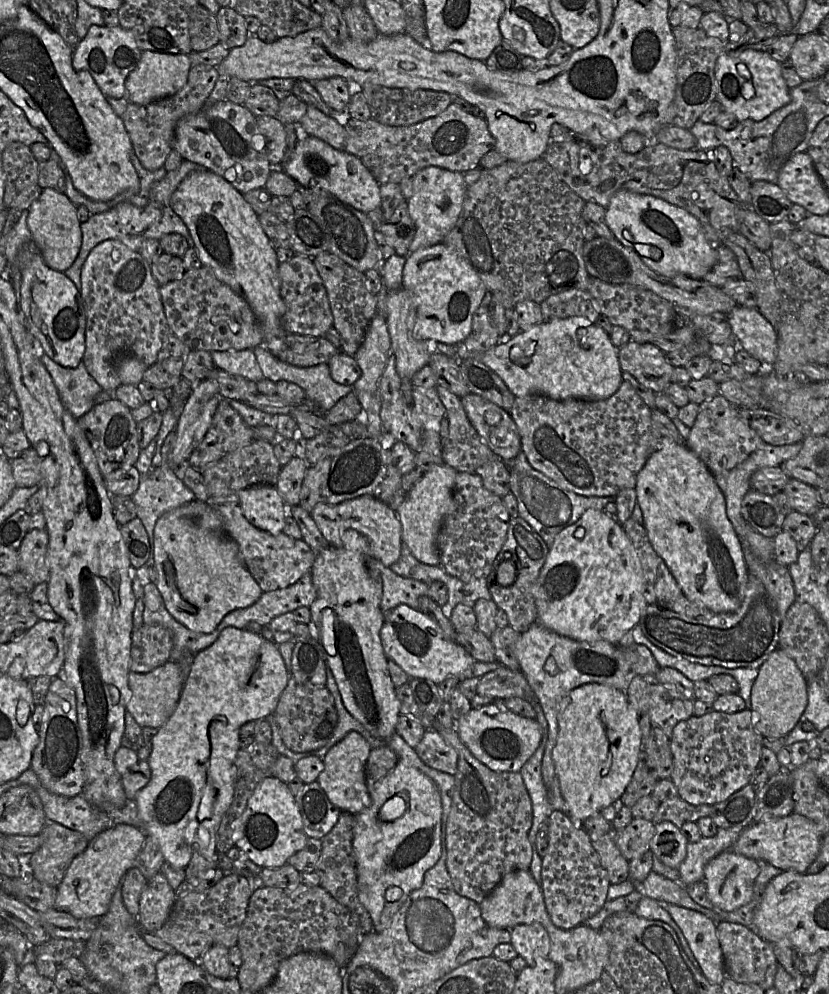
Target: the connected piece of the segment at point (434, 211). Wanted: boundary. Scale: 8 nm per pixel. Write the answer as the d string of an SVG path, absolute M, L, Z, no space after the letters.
M429 166L421 169L413 176L413 194L407 203L416 233L409 247L409 253L441 243L455 226L462 212L468 187L464 182L463 175L458 171Z

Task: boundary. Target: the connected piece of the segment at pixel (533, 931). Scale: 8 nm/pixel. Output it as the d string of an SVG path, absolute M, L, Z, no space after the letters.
M540 923L519 924L510 929L511 945L518 955L534 966L536 957L548 957L551 948L549 933Z

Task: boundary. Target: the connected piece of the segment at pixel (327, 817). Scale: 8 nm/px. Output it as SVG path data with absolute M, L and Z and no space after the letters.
M316 780L304 784L294 798L306 836L322 839L334 827L341 811L329 801Z

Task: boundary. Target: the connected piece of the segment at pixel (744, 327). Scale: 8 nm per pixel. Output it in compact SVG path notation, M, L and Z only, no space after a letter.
M737 305L726 318L738 347L759 360L762 367L773 366L777 356L778 335L776 329L759 310Z

